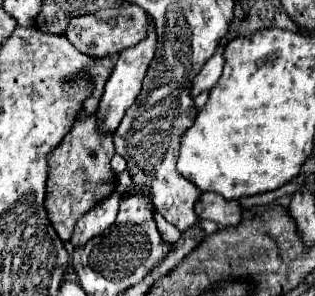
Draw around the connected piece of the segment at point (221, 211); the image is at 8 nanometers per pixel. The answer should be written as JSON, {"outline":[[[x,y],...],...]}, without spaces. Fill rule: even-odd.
{"outline":[[[202,193],[196,201],[196,213],[200,219],[214,221],[222,227],[236,227],[242,221],[240,203],[228,201],[218,193]]]}

